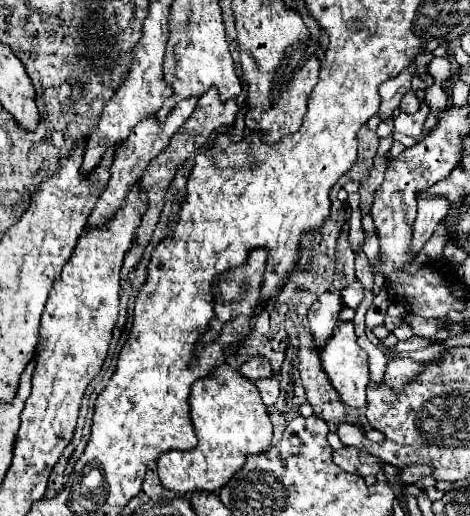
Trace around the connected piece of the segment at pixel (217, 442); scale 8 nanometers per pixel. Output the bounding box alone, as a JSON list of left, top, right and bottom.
[158,364,272,494]

